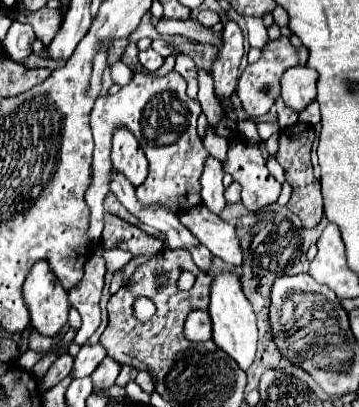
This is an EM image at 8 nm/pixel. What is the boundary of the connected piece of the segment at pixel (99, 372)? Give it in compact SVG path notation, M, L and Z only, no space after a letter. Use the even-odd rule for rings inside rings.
M106 357L100 367L90 375L94 381L94 389L110 389L116 383L116 377L120 373L120 363L112 361L112 357Z

